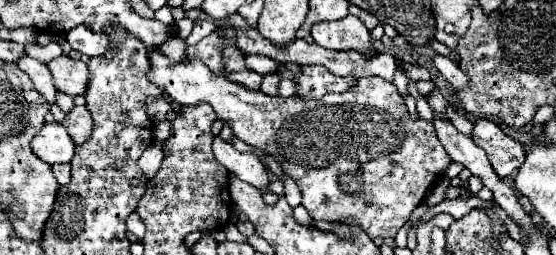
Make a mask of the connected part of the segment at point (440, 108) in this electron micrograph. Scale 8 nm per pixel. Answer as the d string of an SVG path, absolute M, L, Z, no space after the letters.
M434 87L434 91L428 95L428 105L432 107L432 111L434 111L436 115L442 115L442 117L446 117L446 119L448 119L448 115L446 115L448 101L446 101L446 97L440 93L440 89L438 89L438 87Z

